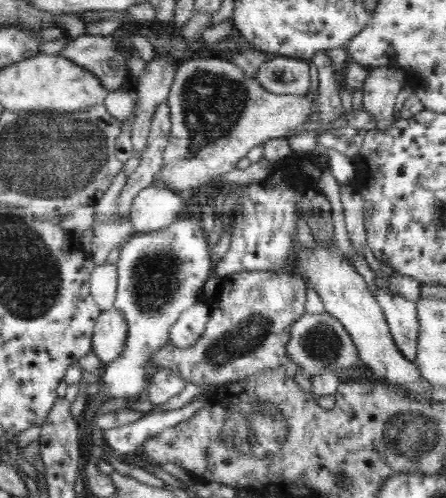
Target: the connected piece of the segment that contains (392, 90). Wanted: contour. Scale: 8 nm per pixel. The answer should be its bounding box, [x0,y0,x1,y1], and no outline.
[363,66,405,130]

